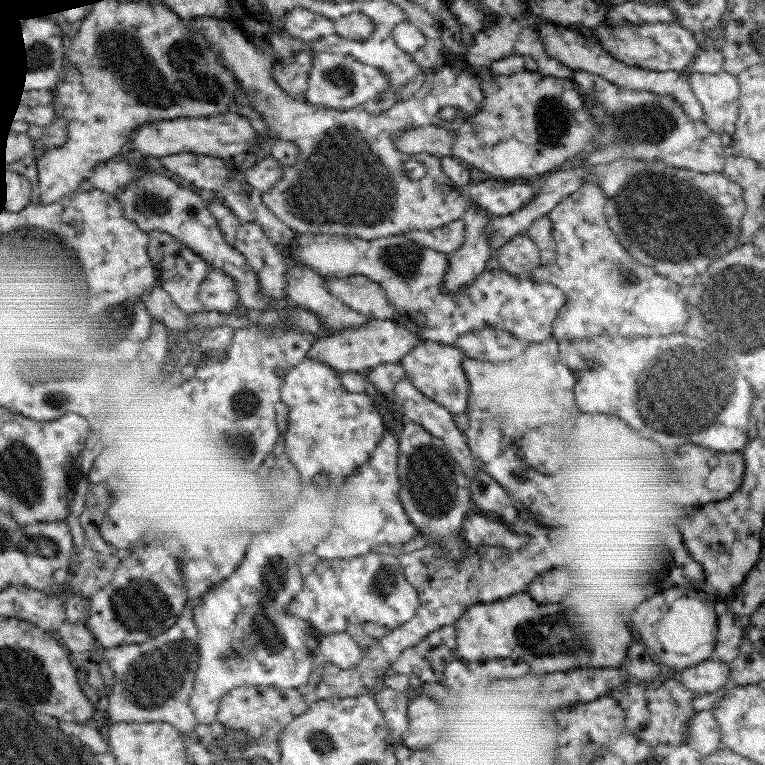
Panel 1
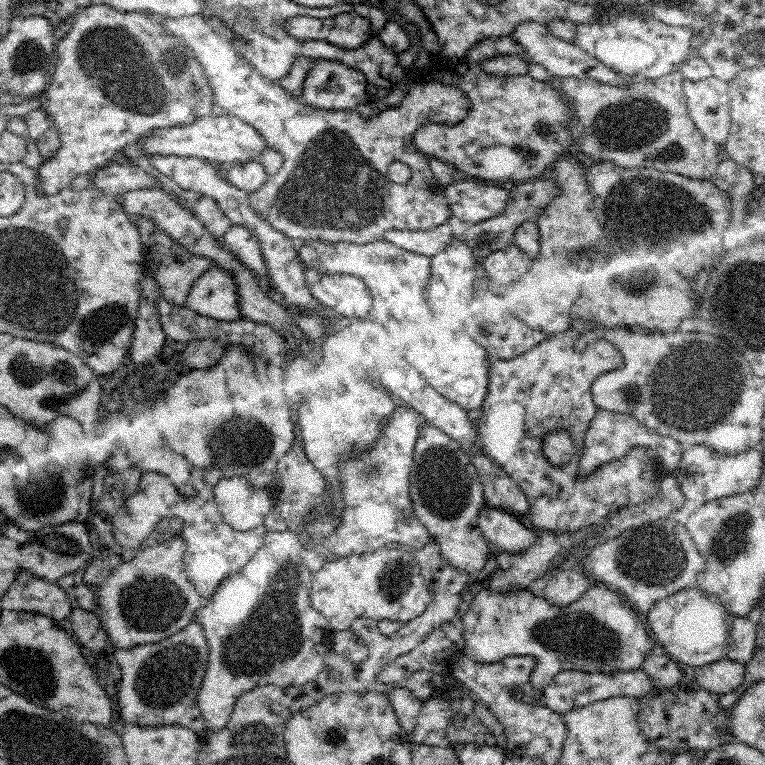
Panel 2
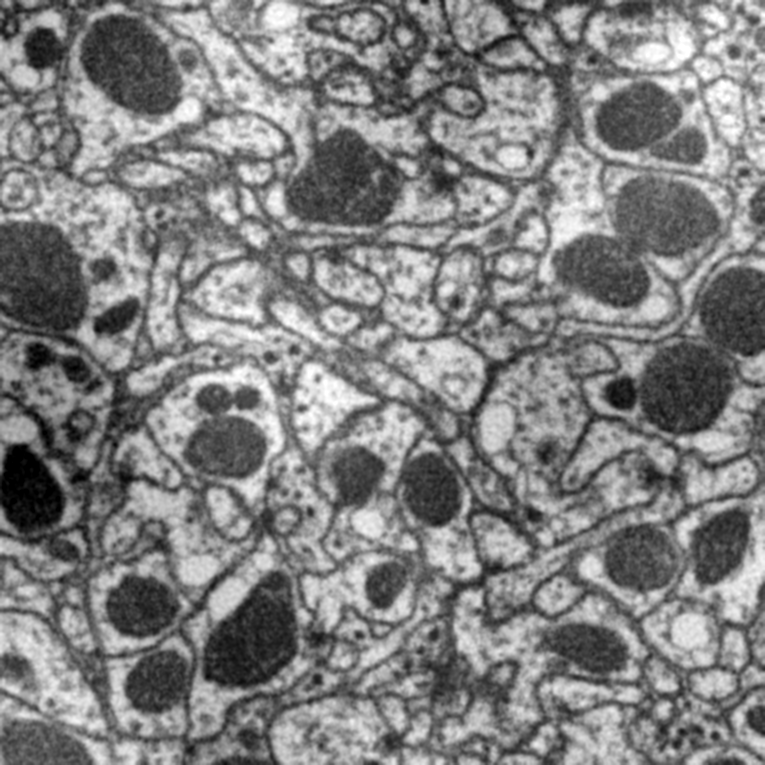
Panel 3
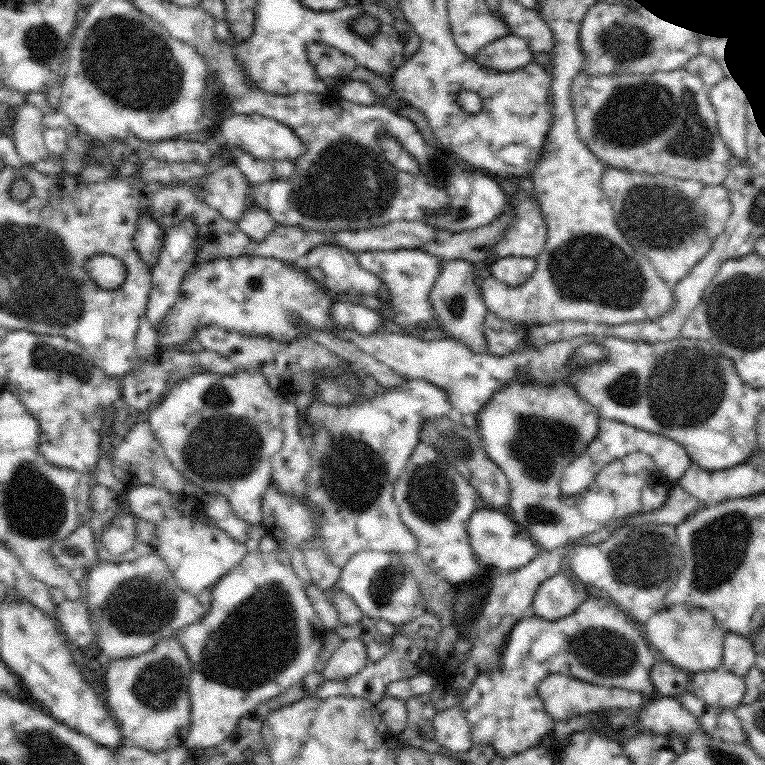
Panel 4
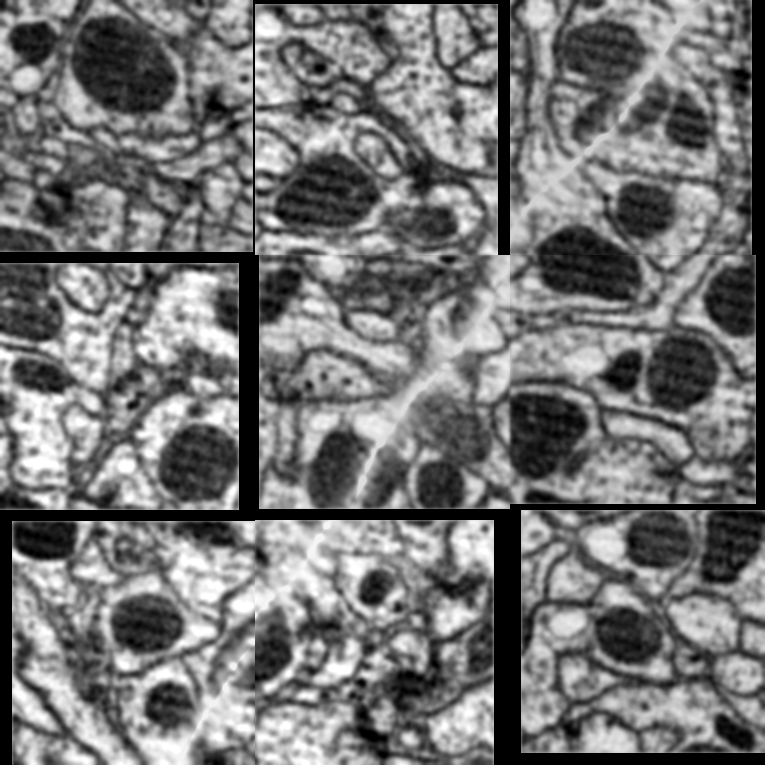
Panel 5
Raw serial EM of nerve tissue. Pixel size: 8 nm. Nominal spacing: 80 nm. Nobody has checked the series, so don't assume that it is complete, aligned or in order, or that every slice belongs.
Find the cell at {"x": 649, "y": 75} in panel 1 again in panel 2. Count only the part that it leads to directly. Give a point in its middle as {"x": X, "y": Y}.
{"x": 564, "y": 59}

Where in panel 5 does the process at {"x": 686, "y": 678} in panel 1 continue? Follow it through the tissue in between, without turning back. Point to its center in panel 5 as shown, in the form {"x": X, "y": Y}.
{"x": 744, "y": 675}

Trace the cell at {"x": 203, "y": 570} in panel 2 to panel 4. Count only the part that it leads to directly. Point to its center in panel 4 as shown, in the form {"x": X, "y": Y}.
{"x": 198, "y": 553}

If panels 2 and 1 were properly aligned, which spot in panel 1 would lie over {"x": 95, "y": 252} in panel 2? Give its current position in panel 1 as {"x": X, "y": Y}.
{"x": 106, "y": 249}

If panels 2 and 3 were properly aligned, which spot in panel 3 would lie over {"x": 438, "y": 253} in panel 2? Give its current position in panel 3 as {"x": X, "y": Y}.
{"x": 449, "y": 250}

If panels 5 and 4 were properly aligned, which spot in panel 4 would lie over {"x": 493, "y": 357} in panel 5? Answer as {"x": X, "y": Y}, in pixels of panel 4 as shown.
{"x": 485, "y": 365}

